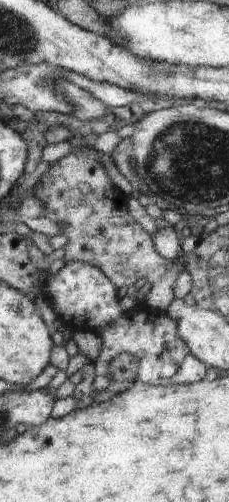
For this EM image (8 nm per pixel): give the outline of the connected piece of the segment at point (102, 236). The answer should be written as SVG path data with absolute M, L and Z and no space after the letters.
M84 145L74 147L74 152L71 155L60 158L56 163L51 164L49 171L38 182L43 182L43 187L37 189L35 186L32 194L41 202L44 202L46 206L46 213L43 217L50 218L55 222L61 222L61 220L67 222L67 226L62 233L69 237L65 246L65 257L63 258L65 262L83 261L96 266L106 274L110 281L113 281L117 289L121 286L129 287L135 284L139 278L145 278L146 282L151 284L150 305L165 313L165 310L175 298L173 288L182 267L180 263L163 258L155 250L152 236L127 211L127 201L130 196L124 195L114 186L105 169L100 165L97 153L97 150L93 152L93 148Z

